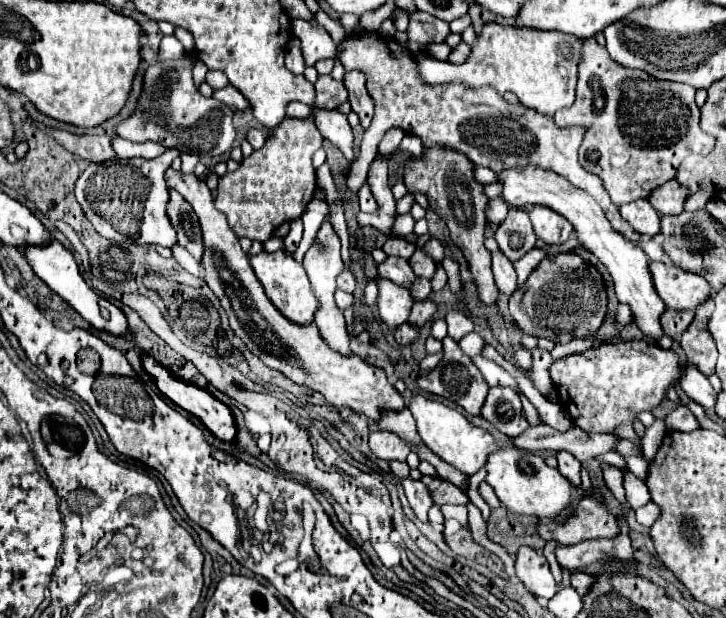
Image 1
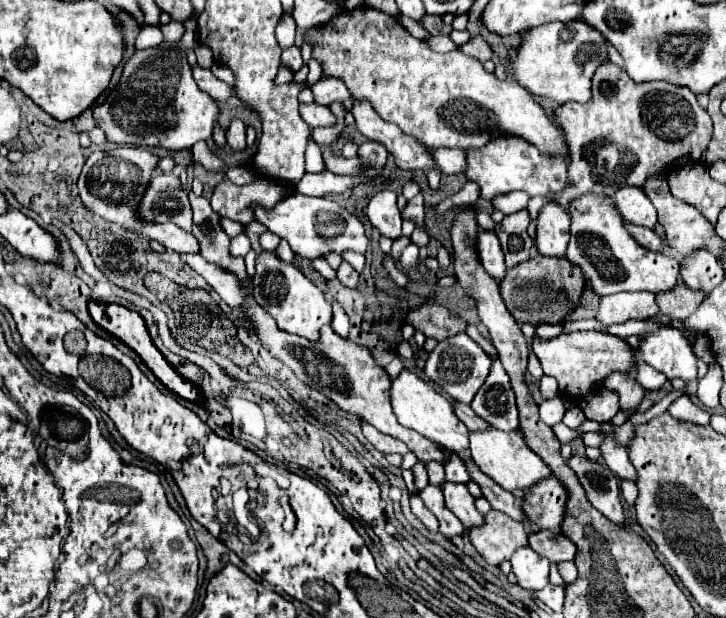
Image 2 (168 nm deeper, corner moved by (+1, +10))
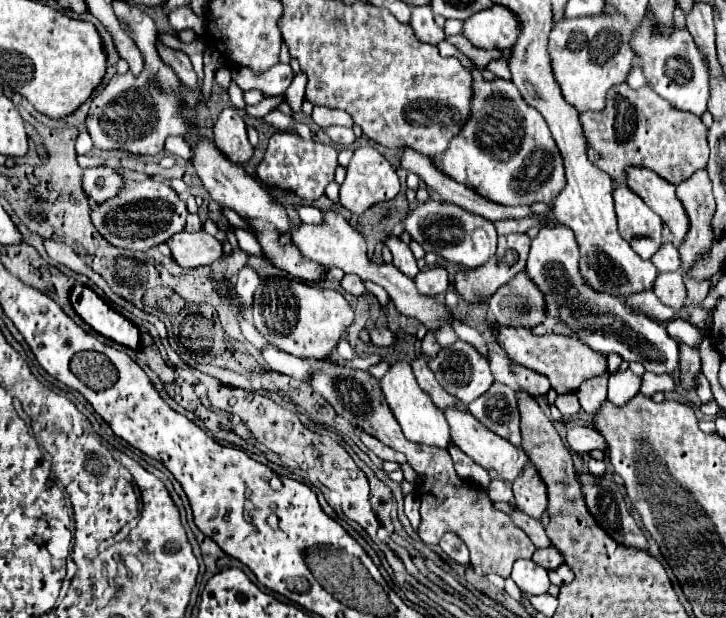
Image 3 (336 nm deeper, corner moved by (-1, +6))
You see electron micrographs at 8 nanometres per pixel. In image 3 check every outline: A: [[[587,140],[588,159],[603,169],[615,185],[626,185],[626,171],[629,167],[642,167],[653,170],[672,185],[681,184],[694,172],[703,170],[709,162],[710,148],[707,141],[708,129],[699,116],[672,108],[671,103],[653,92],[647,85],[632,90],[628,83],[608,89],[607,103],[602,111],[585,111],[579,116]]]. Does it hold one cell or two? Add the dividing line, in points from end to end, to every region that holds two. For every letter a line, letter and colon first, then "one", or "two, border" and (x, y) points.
A: one

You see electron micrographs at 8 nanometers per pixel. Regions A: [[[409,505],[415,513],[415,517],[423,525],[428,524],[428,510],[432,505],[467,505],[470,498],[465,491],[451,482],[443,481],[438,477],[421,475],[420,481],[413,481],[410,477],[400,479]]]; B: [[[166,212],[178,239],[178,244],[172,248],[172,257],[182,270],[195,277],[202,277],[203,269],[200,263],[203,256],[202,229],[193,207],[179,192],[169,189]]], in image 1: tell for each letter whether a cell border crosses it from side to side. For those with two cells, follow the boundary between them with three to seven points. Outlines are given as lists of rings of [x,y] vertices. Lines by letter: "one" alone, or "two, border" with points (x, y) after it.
A: two, border (420, 480), (428, 490), (433, 504)
B: two, border (178, 242), (188, 251), (199, 261)

